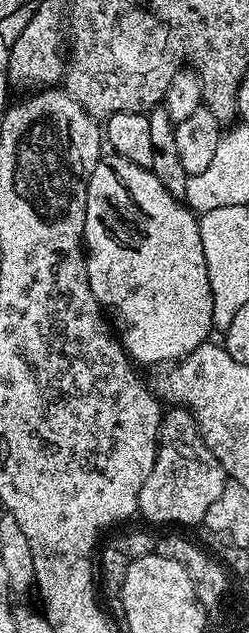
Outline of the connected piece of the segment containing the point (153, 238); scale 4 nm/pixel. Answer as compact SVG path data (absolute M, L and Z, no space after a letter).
M114 155L100 156L97 167L93 167L93 175L89 179L87 198L85 199L85 231L83 232L85 252L87 255L87 274L89 275L89 287L93 295L99 300L99 304L109 314L117 336L123 342L128 357L134 362L145 365L163 365L174 363L188 357L194 349L201 347L213 333L211 320L213 319L213 291L209 287L209 271L205 267L205 251L201 247L201 231L199 230L198 216L188 209L180 198L169 195L165 187L161 187L161 179L153 175L150 169L137 167L137 163L129 163L129 159Z

